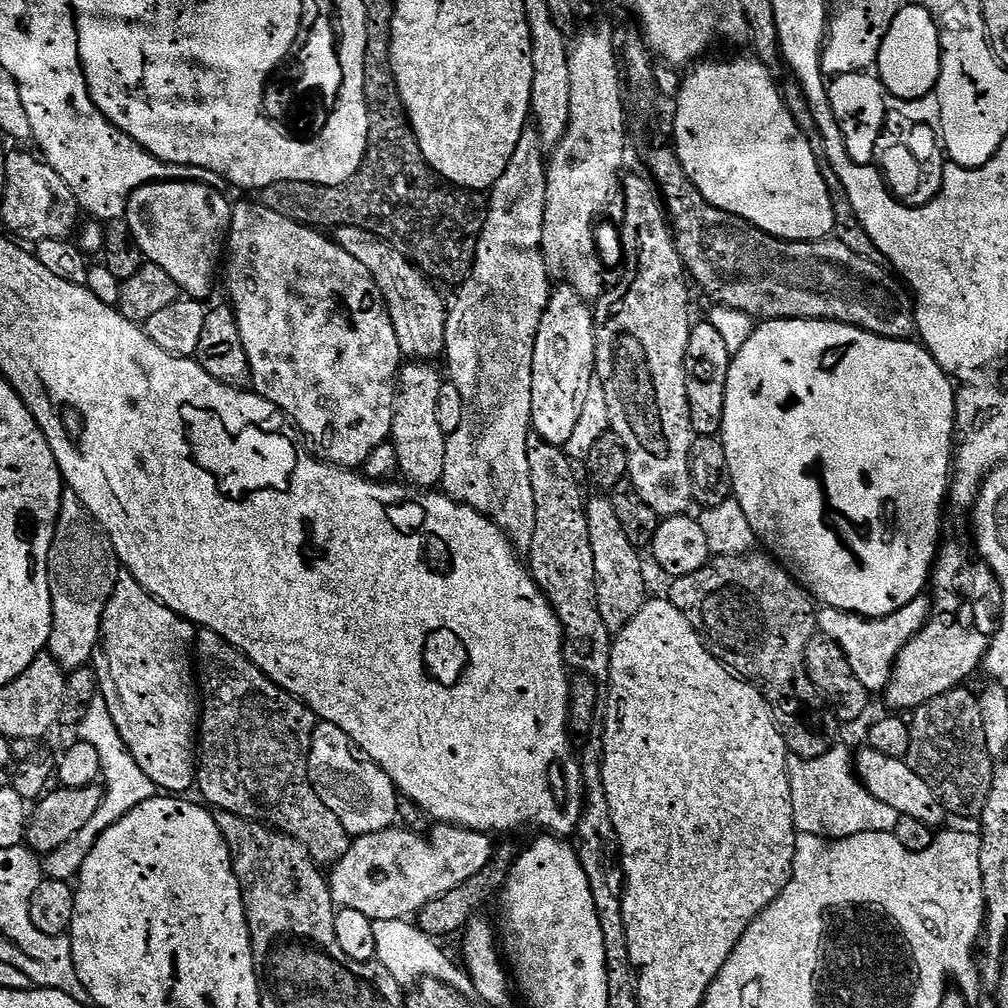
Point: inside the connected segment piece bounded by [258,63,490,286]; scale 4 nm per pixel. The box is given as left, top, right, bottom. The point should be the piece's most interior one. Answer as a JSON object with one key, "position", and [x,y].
{"position":[397,196]}

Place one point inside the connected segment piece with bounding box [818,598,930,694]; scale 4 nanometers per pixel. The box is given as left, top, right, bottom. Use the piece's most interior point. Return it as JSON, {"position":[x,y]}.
{"position":[873,645]}

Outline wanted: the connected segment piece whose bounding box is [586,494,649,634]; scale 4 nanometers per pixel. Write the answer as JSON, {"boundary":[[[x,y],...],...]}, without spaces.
{"boundary":[[[598,494],[587,501],[588,529],[590,530],[590,546],[594,550],[594,570],[596,571],[596,589],[598,590],[598,610],[602,610],[602,622],[606,622],[608,631],[620,632],[642,610],[649,595],[648,584],[644,581],[644,564],[640,561],[641,549],[630,542],[622,521],[618,518],[618,510],[614,510],[611,499],[607,495]]]}

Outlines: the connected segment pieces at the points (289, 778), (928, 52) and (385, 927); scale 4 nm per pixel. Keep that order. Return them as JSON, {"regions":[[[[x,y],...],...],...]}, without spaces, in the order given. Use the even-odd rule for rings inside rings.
{"regions":[[[[207,630],[197,631],[194,645],[194,664],[198,669],[198,684],[202,689],[203,696],[200,727],[198,729],[198,763],[196,765],[195,787],[198,792],[200,788],[201,794],[204,795],[205,801],[203,800],[203,803],[221,812],[238,814],[247,820],[257,820],[259,824],[267,824],[268,827],[275,828],[277,832],[285,832],[290,838],[294,838],[298,842],[302,842],[302,846],[306,846],[306,850],[315,864],[321,866],[337,864],[346,854],[346,850],[350,850],[353,837],[348,835],[348,831],[342,826],[342,822],[338,822],[338,818],[334,818],[334,814],[330,814],[330,810],[326,810],[322,798],[318,798],[318,794],[308,777],[308,755],[314,738],[314,730],[318,723],[316,713],[310,711],[303,700],[297,696],[291,696],[286,690],[278,687],[262,669],[254,666],[254,662],[250,662],[243,652],[237,650],[230,642],[223,640],[218,634]]],[[[922,6],[901,7],[896,15],[888,36],[884,39],[886,54],[881,55],[878,64],[885,88],[893,97],[905,100],[918,98],[922,94],[929,96],[937,87],[940,78],[938,50],[942,41],[936,24],[935,15]]],[[[405,918],[402,920],[374,920],[372,925],[376,947],[375,959],[382,966],[386,966],[386,970],[390,970],[390,974],[394,974],[394,978],[402,986],[415,985],[425,978],[440,980],[444,984],[453,986],[464,986],[469,983],[468,973],[436,945],[439,943],[433,937],[423,932],[419,923]]]]}

